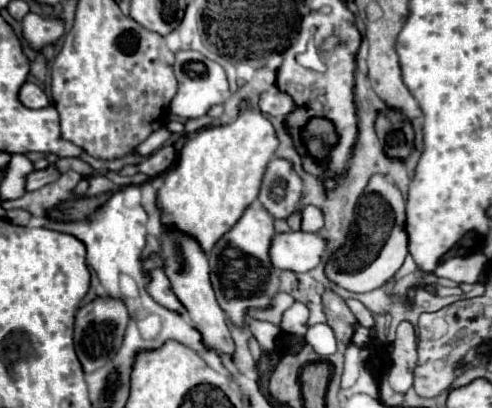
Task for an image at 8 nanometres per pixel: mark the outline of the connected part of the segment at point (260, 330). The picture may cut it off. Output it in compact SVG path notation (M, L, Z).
M253 320L253 322L249 324L249 328L251 328L253 336L257 338L257 342L259 342L259 346L261 346L263 352L273 352L273 350L275 350L275 338L277 338L277 334L279 334L279 328L277 328L277 326L273 326L273 324L269 324L269 322Z

